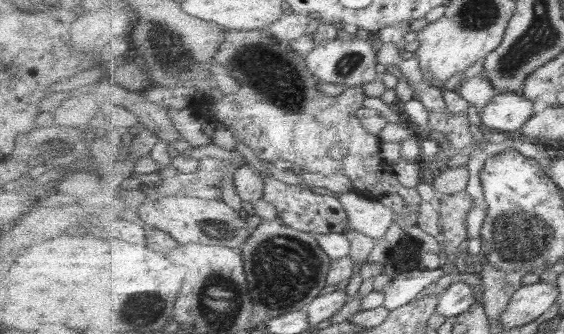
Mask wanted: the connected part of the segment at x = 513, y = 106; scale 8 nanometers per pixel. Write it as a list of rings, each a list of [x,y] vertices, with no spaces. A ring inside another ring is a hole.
[[[519,92],[498,94],[480,113],[486,132],[520,131],[534,115],[534,103]]]

